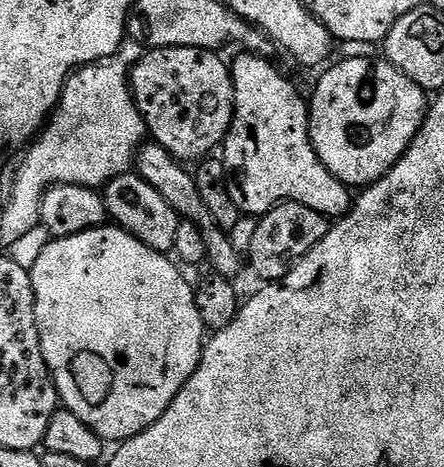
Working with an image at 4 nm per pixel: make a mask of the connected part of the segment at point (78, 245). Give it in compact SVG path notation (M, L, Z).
M107 224L88 232L80 232L76 236L51 240L44 248L44 252L40 252L40 260L36 260L29 271L34 289L34 311L40 332L40 348L44 352L44 360L54 378L54 387L58 389L61 405L65 409L71 410L80 420L84 420L84 424L88 424L88 428L92 428L92 432L96 432L96 436L100 436L103 443L124 443L129 438L135 438L137 434L147 430L152 424L156 424L156 420L160 420L160 416L164 416L164 412L168 412L168 408L172 404L172 400L176 400L180 388L184 388L184 384L188 384L192 372L196 372L202 359L204 339L207 337L208 331L202 325L200 312L196 308L195 287L186 283L185 276L181 274L183 271L173 261L170 263L170 260L167 255L156 252L140 240L133 238L122 227Z

